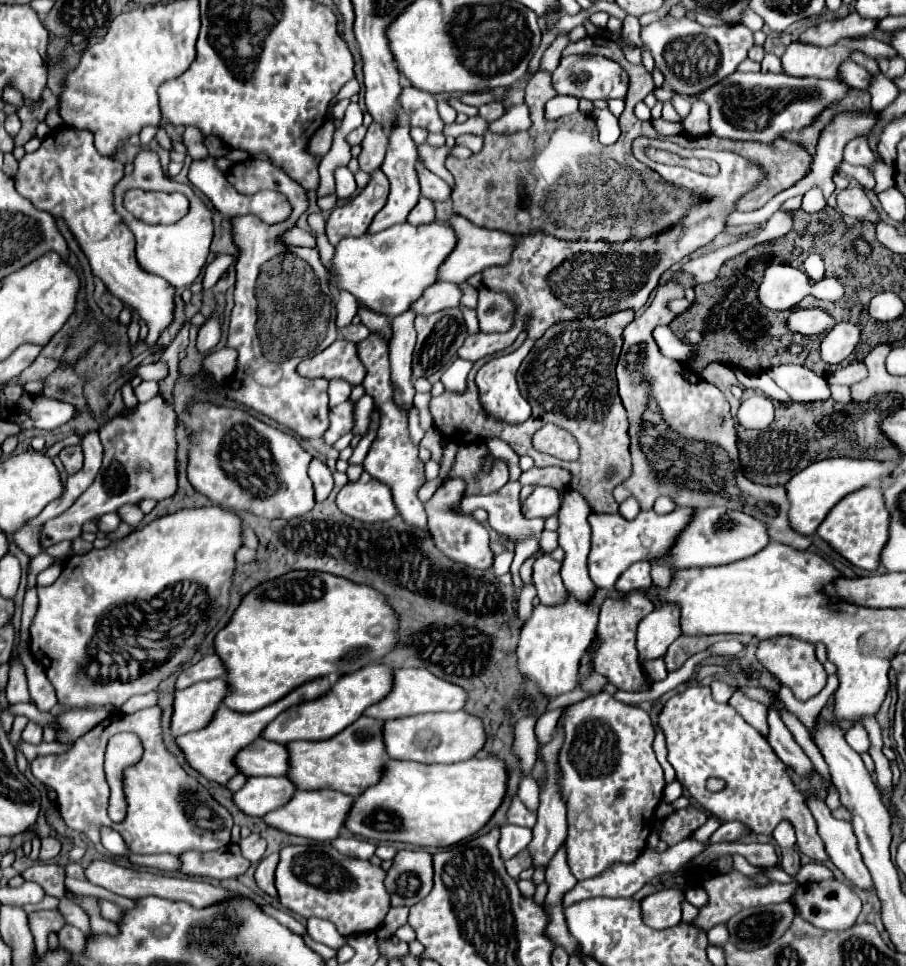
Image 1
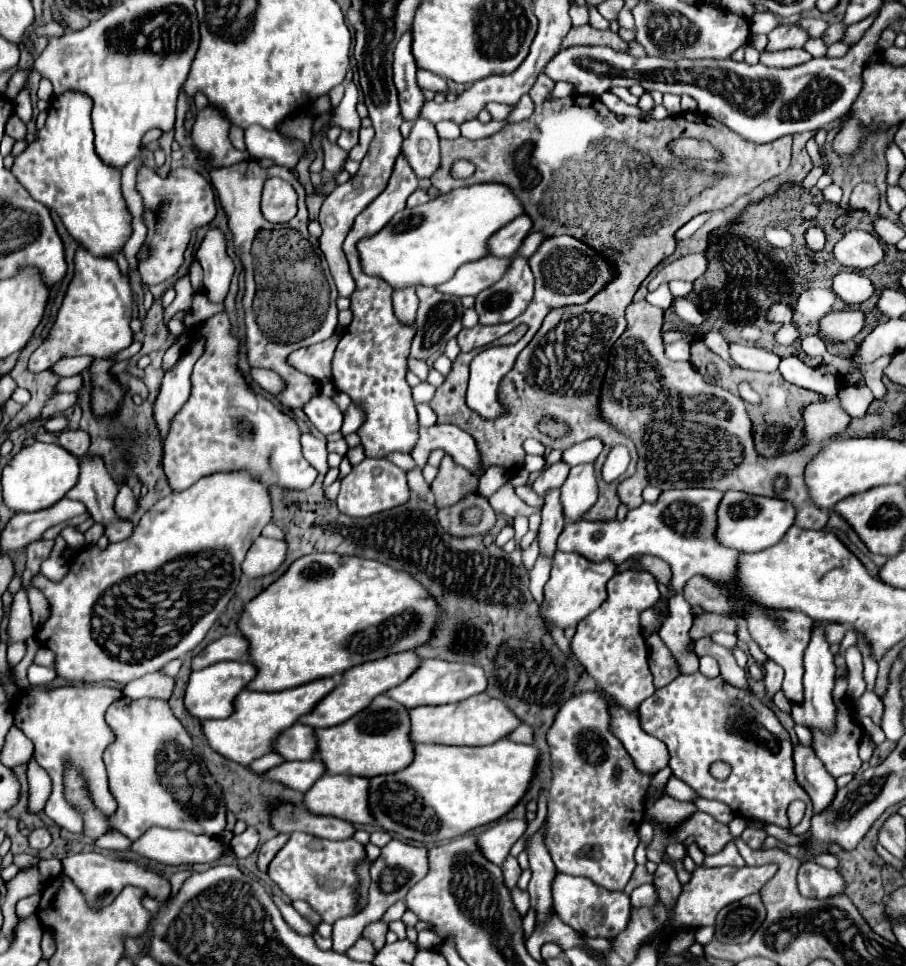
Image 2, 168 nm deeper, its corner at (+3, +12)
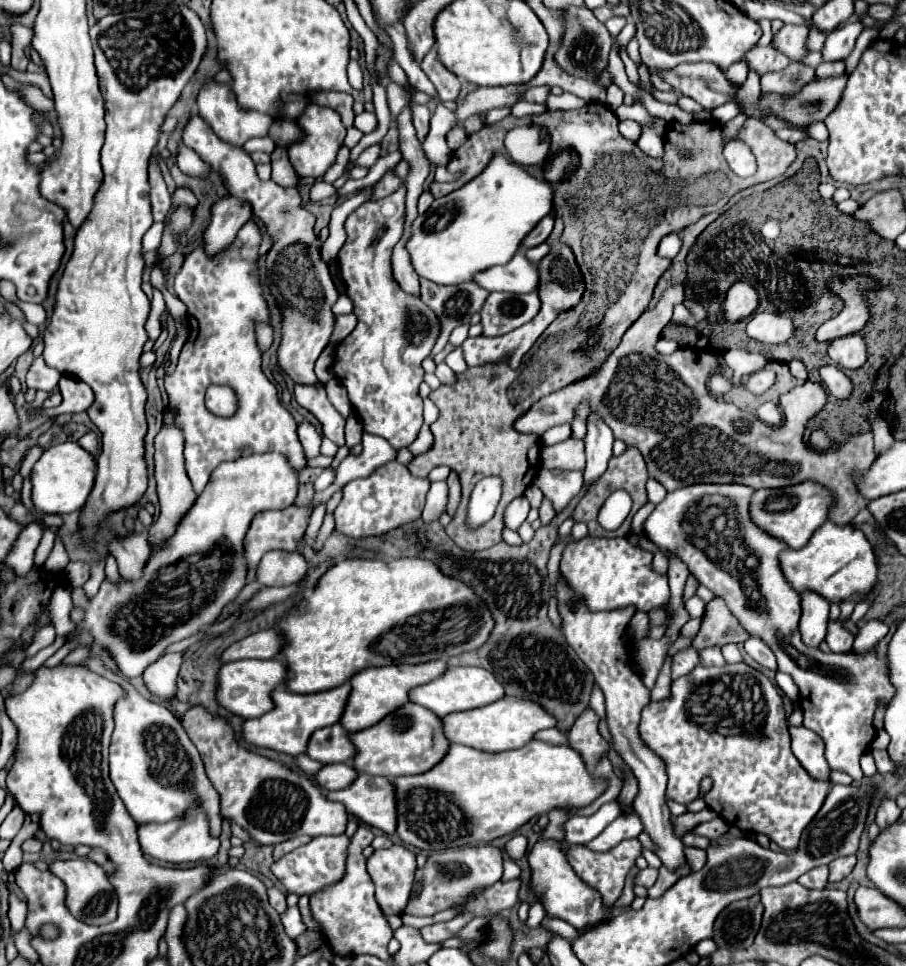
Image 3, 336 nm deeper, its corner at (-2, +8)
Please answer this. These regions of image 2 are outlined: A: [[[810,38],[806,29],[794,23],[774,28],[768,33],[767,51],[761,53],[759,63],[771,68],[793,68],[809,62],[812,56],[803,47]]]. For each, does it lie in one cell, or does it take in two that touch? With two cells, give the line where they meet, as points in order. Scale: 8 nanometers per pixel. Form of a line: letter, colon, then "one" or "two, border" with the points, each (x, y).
A: two, border (802, 48), (788, 47), (767, 51)

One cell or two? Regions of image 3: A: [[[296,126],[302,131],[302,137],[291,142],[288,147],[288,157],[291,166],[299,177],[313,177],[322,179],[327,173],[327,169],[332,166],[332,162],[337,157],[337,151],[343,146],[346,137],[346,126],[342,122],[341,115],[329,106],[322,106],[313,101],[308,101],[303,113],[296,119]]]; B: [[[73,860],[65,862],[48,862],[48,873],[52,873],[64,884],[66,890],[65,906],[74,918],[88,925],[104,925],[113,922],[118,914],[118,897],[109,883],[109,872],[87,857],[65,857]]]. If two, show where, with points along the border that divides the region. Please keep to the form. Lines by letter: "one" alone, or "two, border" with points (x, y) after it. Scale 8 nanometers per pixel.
A: one
B: one

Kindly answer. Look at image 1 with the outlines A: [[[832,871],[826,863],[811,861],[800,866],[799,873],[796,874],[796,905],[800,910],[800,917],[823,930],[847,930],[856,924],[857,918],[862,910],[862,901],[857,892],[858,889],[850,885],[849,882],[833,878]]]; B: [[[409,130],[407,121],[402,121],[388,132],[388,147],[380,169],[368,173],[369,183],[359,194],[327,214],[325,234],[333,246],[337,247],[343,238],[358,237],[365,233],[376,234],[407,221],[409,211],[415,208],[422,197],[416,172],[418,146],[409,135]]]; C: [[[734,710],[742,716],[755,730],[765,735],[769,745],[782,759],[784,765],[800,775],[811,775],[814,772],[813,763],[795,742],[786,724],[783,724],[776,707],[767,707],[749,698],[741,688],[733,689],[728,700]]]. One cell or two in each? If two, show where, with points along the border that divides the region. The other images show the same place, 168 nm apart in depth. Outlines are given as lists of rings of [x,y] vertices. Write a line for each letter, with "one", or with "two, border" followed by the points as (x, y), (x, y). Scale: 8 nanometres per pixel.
A: two, border (832, 877), (814, 881), (797, 884)
B: two, border (380, 168), (389, 183), (388, 196), (384, 204), (372, 217), (366, 228), (367, 232)
C: two, border (768, 707), (766, 709), (768, 728), (766, 736)

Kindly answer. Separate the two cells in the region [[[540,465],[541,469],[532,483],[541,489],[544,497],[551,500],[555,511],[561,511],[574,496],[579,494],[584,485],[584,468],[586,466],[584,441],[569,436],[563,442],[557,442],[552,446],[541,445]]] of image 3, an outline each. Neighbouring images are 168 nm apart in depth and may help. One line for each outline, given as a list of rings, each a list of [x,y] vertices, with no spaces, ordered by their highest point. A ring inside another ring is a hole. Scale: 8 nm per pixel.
[[[569,436],[563,442],[557,442],[552,446],[541,445],[540,465],[546,470],[584,470],[586,466],[584,441]]]
[[[540,469],[533,484],[549,498],[555,511],[561,511],[584,485],[584,470]]]

